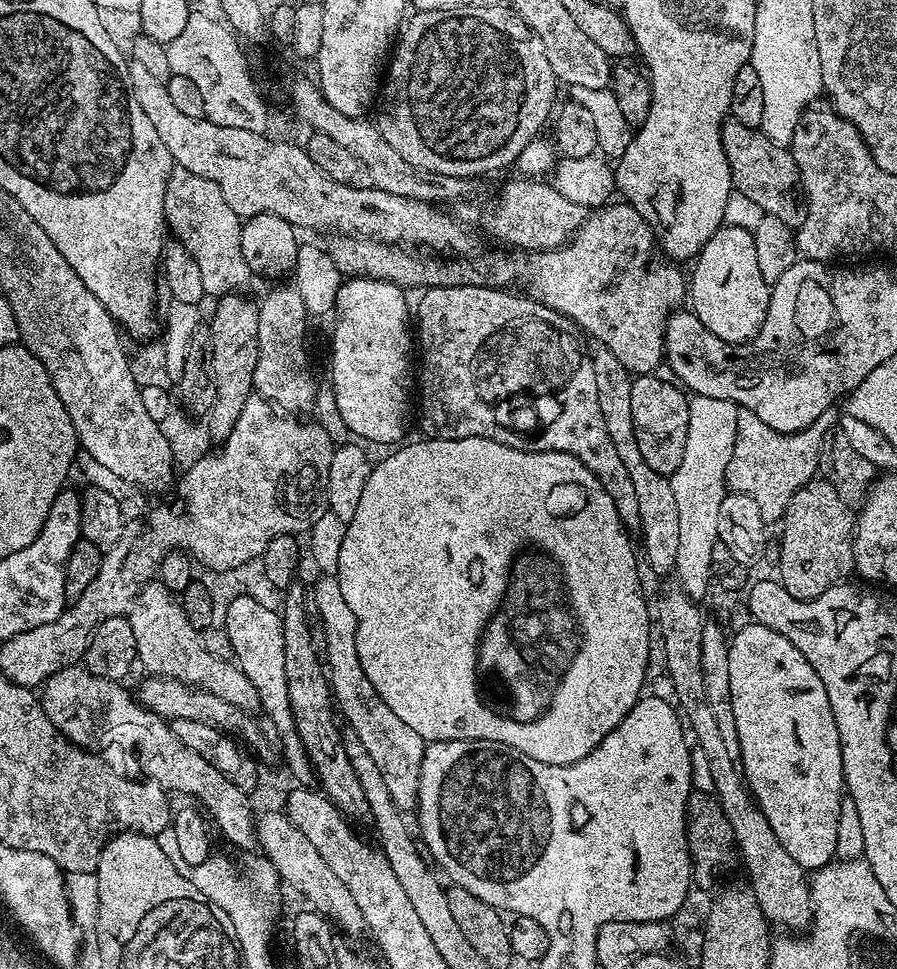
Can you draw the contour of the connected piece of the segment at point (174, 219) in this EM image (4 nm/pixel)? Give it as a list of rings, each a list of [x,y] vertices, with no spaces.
[[[183,170],[173,171],[164,187],[162,216],[167,223],[169,220],[176,227],[175,239],[180,242],[196,264],[199,277],[202,278],[202,290],[205,297],[219,298],[235,293],[247,280],[250,280],[249,270],[239,252],[241,217],[236,216],[230,210],[230,206],[226,206],[226,202],[222,202],[222,196],[218,194],[214,182],[206,178],[198,178]]]

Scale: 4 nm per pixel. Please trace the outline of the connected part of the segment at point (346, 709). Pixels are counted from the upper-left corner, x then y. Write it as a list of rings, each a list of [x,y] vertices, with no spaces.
[[[324,574],[319,577],[313,588],[310,588],[310,598],[316,603],[316,612],[320,615],[320,624],[324,627],[324,650],[322,646],[322,660],[326,665],[326,677],[328,687],[331,688],[331,699],[334,701],[335,711],[344,715],[346,723],[352,727],[352,732],[356,735],[358,743],[364,747],[366,755],[372,759],[372,764],[376,767],[376,772],[380,775],[380,780],[384,783],[383,791],[389,800],[400,810],[411,809],[416,802],[418,792],[418,778],[420,777],[420,762],[424,757],[426,747],[425,741],[421,740],[418,734],[412,730],[388,706],[382,702],[380,697],[370,686],[362,666],[358,662],[358,650],[356,649],[356,619],[350,614],[350,608],[346,606],[339,586],[331,575]]]

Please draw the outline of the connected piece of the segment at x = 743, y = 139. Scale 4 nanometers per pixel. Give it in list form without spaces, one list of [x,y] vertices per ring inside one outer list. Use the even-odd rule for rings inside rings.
[[[733,119],[720,125],[720,137],[726,162],[730,166],[733,189],[750,198],[761,208],[763,215],[778,218],[793,230],[799,228],[802,208],[799,203],[796,205],[798,177],[791,151],[785,145],[770,142],[770,138],[766,138],[763,132],[742,126]]]

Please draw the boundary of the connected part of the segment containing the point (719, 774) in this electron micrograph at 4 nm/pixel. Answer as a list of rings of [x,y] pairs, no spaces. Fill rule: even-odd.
[[[723,762],[719,767],[712,768],[714,795],[720,801],[720,808],[730,822],[730,830],[735,847],[738,849],[738,856],[744,859],[744,868],[748,871],[747,883],[751,887],[765,920],[773,929],[785,928],[788,931],[785,933],[788,934],[803,933],[812,922],[814,892],[811,887],[808,889],[808,884],[804,880],[790,886],[789,881],[792,878],[805,876],[805,869],[801,868],[798,862],[794,862],[794,858],[786,854],[782,842],[778,842],[774,830],[770,830],[770,822],[766,822],[766,814],[762,814],[762,810],[752,799],[751,792],[740,792],[740,787],[746,781],[736,780],[736,772],[732,772],[732,763]]]

